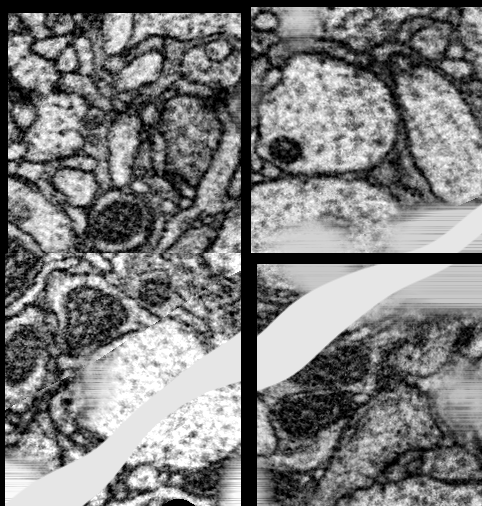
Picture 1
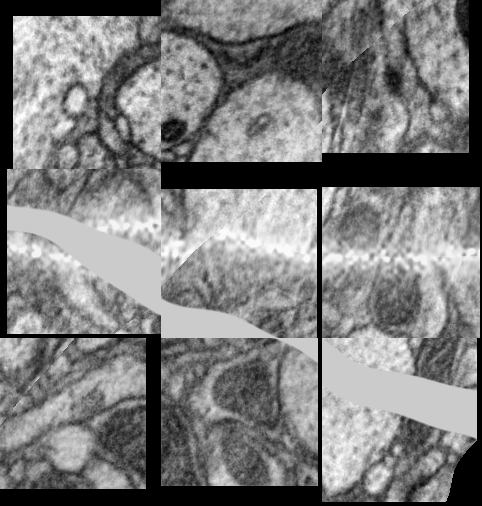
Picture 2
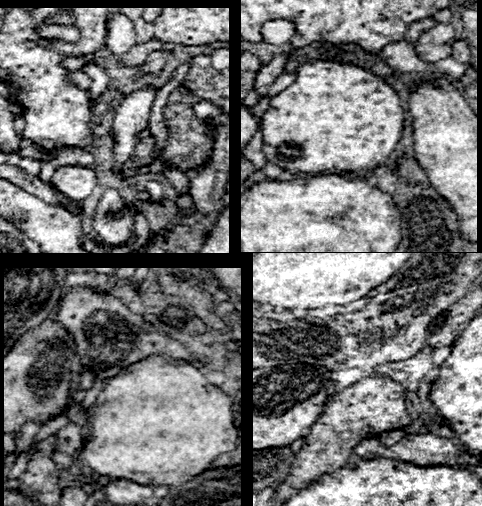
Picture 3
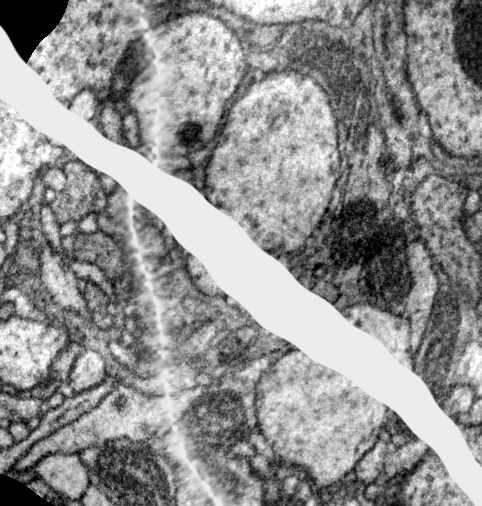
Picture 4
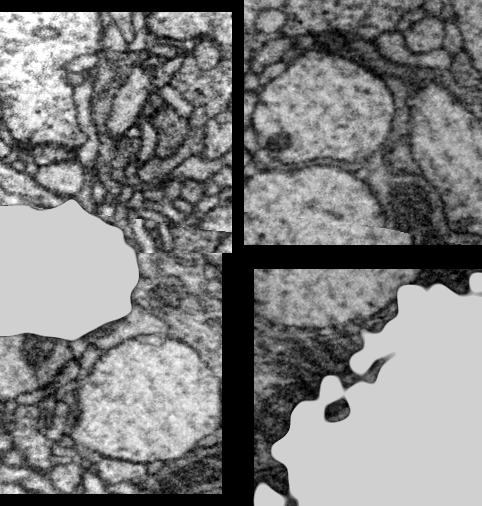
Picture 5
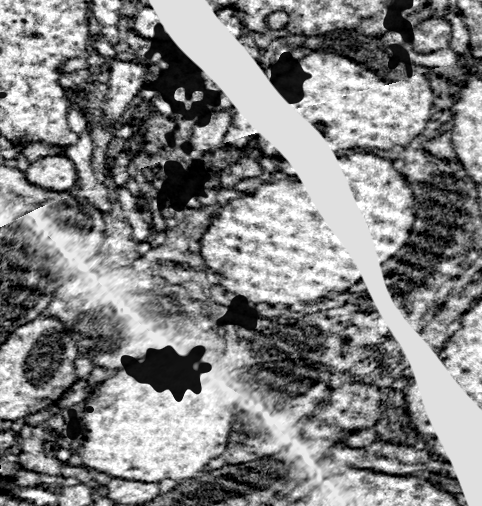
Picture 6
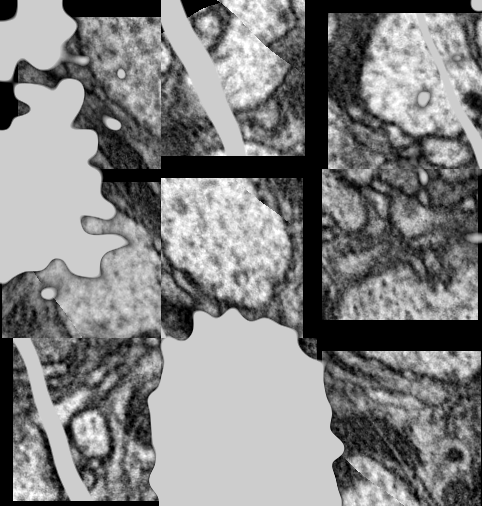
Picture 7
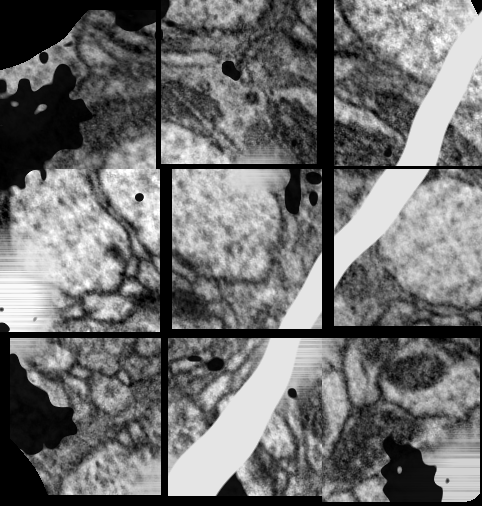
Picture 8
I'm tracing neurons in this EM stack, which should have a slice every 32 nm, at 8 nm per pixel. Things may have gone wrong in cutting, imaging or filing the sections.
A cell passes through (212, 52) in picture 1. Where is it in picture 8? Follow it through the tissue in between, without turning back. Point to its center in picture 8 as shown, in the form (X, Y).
(46, 354)

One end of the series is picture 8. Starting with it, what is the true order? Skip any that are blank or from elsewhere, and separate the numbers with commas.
8, 7, 6, 5, 4, 3, 2, 1

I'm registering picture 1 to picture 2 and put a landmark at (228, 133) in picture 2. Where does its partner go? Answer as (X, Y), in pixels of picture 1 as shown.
(311, 201)

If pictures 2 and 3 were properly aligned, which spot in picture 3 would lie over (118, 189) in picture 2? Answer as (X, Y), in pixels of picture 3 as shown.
(203, 134)

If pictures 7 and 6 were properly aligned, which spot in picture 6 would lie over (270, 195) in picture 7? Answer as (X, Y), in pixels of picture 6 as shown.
(272, 314)

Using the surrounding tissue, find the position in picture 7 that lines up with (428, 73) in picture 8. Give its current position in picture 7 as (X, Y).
(150, 120)

